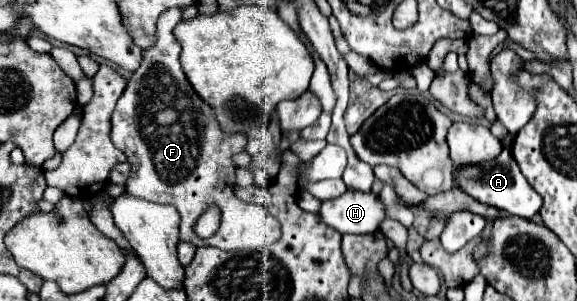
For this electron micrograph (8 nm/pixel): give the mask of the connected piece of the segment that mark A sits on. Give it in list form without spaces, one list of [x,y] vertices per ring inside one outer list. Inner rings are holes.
[[[503,150],[495,160],[489,160],[489,162],[483,162],[483,164],[461,166],[461,168],[457,168],[453,172],[453,178],[455,178],[455,184],[463,192],[473,196],[475,200],[485,202],[489,206],[495,206],[499,210],[505,210],[505,212],[509,212],[513,216],[531,218],[541,208],[541,196],[529,186],[529,182],[525,180],[521,170],[517,168],[517,162],[513,160],[509,150]]]

